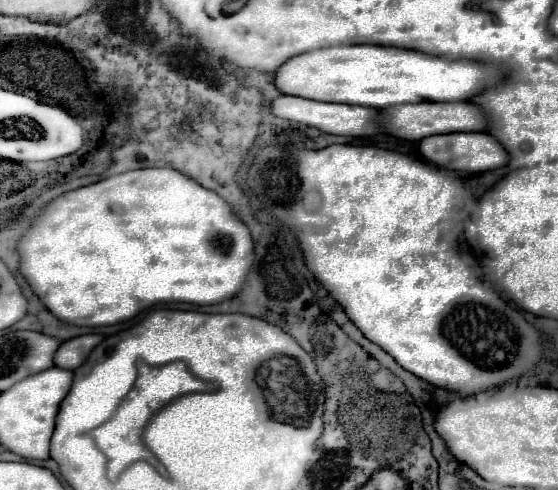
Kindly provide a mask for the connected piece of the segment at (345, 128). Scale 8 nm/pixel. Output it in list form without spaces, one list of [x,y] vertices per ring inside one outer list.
[[[278,96],[272,100],[272,114],[290,122],[300,122],[312,128],[318,128],[326,134],[342,134],[342,136],[372,136],[378,132],[384,132],[380,126],[376,126],[376,110],[374,108],[360,108],[360,106],[348,106],[348,104],[328,104],[328,102],[314,102],[306,98],[296,96]]]

